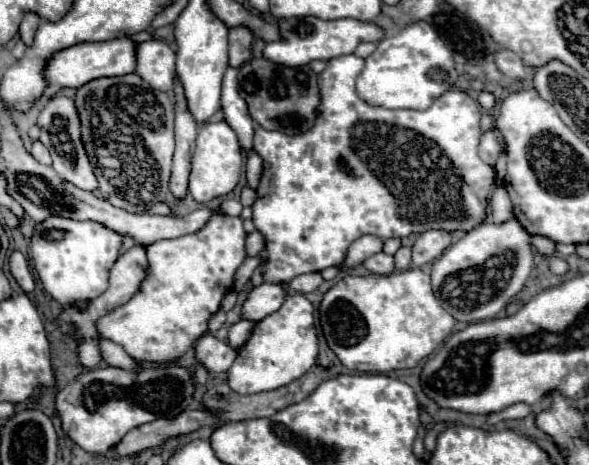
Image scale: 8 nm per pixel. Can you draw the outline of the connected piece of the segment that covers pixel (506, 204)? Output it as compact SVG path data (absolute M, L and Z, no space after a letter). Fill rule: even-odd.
M496 186L494 194L490 198L490 210L492 210L492 222L496 222L496 224L514 218L512 208L510 208L510 198L508 198L508 192L504 190L504 186Z

